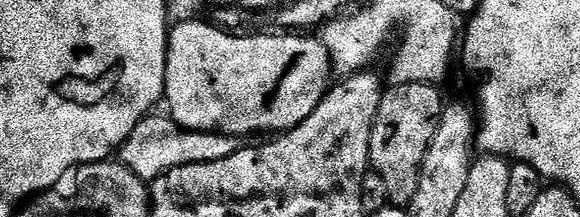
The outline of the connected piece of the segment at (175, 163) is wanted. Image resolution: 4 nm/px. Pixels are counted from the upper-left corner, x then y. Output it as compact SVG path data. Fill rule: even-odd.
M156 117L143 118L138 128L130 132L130 136L118 151L119 162L128 166L130 172L134 172L134 176L138 176L145 184L155 182L174 168L203 162L221 162L238 148L237 139L231 134L207 134L197 130L184 130L177 122L173 122L171 117Z

